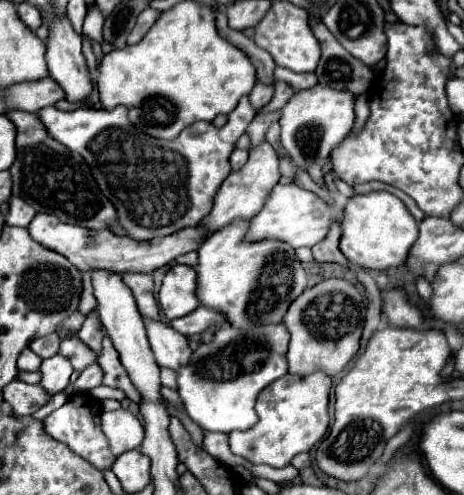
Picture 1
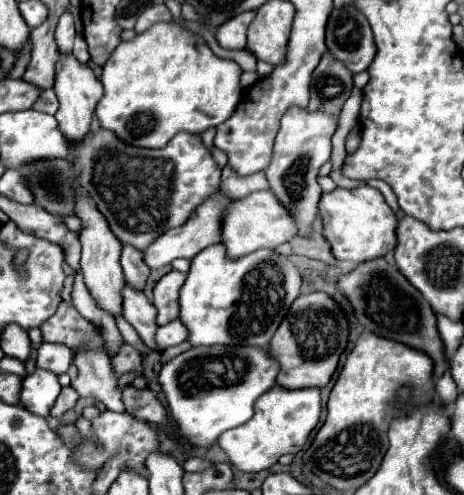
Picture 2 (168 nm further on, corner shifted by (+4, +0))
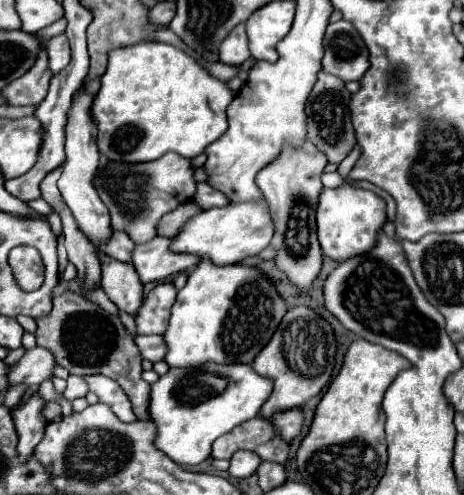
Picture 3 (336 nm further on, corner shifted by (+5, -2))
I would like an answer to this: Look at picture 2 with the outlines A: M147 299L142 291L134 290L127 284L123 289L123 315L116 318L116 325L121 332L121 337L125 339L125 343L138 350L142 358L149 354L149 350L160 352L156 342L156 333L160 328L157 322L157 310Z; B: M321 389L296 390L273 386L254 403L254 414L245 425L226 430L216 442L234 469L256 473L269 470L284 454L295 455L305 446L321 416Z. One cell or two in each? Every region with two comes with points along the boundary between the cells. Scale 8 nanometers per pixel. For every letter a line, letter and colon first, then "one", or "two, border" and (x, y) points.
A: two, border (122, 317), (130, 323), (148, 350)
B: one

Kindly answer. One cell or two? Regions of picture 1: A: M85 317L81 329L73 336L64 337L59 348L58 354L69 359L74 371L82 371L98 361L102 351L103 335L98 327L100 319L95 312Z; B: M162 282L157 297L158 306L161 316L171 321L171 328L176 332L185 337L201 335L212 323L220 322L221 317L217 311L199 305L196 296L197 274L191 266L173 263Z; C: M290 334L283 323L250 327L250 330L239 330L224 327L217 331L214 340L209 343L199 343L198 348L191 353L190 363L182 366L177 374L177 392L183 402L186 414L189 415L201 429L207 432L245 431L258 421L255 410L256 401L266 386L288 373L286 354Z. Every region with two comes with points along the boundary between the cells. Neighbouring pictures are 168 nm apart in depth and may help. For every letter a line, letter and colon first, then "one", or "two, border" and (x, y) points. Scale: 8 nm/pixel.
A: two, border (74, 334), (86, 344), (98, 354)
B: two, border (200, 305), (185, 315), (169, 320)
C: one

